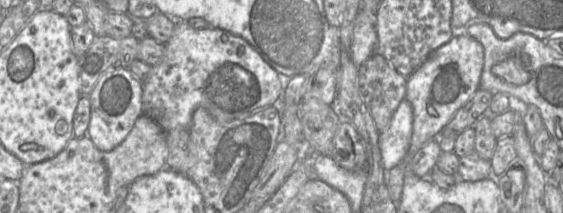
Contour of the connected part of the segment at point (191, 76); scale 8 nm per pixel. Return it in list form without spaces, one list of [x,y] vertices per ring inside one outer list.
[[[176,21],[172,36],[164,44],[162,59],[152,66],[143,83],[143,115],[154,120],[165,133],[175,129],[189,130],[194,111],[202,107],[220,123],[244,119],[250,114],[280,102],[283,90],[278,73],[270,67],[242,37],[228,31],[207,27],[192,28],[186,21]]]

